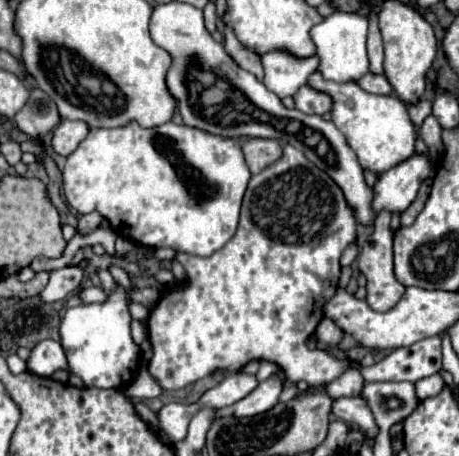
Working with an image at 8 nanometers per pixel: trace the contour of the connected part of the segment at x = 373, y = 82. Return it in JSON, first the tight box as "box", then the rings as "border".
{"box":[359,73,391,95],"border":[[[367,73],[363,75],[359,81],[359,87],[367,93],[375,93],[375,95],[391,95],[391,85],[387,81],[385,75],[375,75],[375,73]]]}

